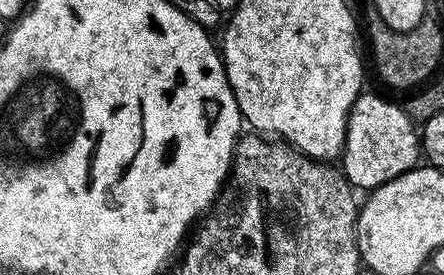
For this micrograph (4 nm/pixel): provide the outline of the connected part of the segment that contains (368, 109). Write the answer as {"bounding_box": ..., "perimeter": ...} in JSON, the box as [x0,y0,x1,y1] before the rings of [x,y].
{"bounding_box":[342,92,422,191],"perimeter":[[[361,92],[352,104],[352,110],[348,113],[348,127],[344,131],[344,151],[342,162],[344,161],[343,176],[346,178],[349,186],[357,190],[371,191],[392,181],[398,175],[409,173],[412,169],[417,168],[418,162],[422,157],[422,141],[418,136],[417,126],[411,117],[403,108],[400,109],[392,101],[387,101],[384,97],[379,97],[376,93]]]}

